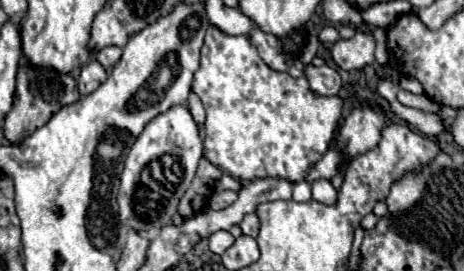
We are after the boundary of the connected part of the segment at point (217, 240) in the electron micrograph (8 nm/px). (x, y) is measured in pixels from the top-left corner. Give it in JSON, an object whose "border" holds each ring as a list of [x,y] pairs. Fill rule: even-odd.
{"border":[[[216,231],[210,235],[210,251],[216,255],[222,255],[228,247],[234,245],[234,237],[228,231]]]}

